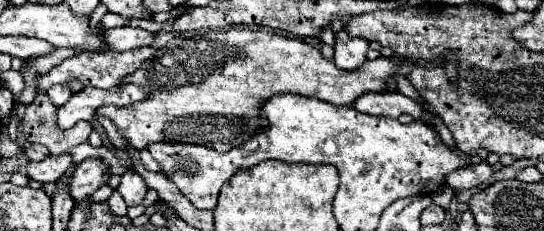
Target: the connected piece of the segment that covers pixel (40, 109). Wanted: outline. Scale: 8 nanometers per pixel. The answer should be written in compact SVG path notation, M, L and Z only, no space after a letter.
M37 95L35 101L26 108L22 132L29 143L41 143L51 155L63 155L75 145L85 143L93 127L89 121L79 121L71 129L61 131L57 129L56 110L48 95Z

